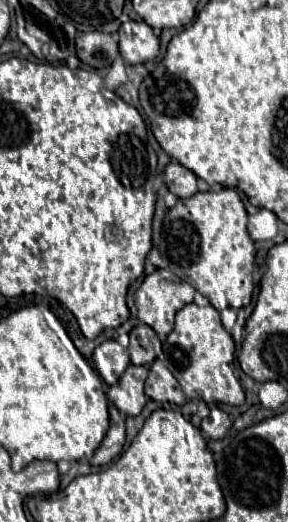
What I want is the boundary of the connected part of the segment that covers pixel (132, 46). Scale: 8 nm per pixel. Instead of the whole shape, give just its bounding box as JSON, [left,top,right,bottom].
[118,20,160,64]

